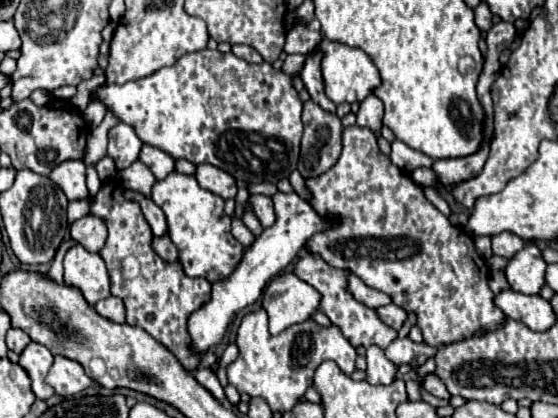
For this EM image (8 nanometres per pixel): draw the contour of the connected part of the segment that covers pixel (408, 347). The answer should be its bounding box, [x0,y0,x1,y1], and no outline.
[385,338,438,366]

